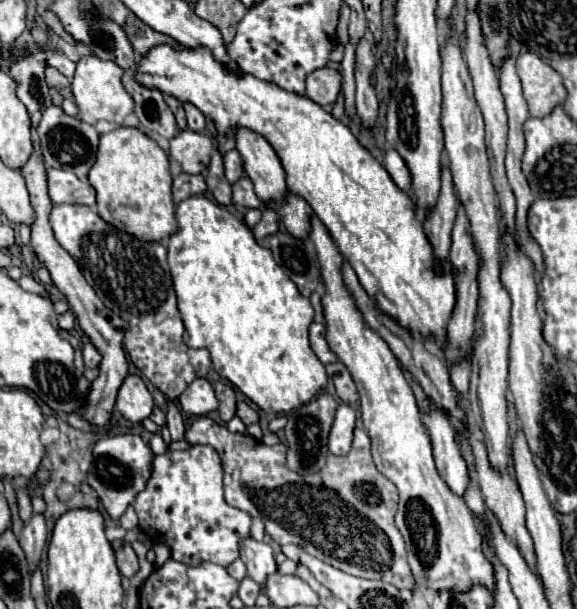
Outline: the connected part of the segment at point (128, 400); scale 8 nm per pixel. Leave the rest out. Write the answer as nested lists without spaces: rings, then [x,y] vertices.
[[[129,375],[123,381],[119,395],[117,395],[117,409],[121,411],[121,415],[129,419],[131,423],[139,423],[151,415],[153,407],[155,407],[153,397],[147,391],[141,377]]]

